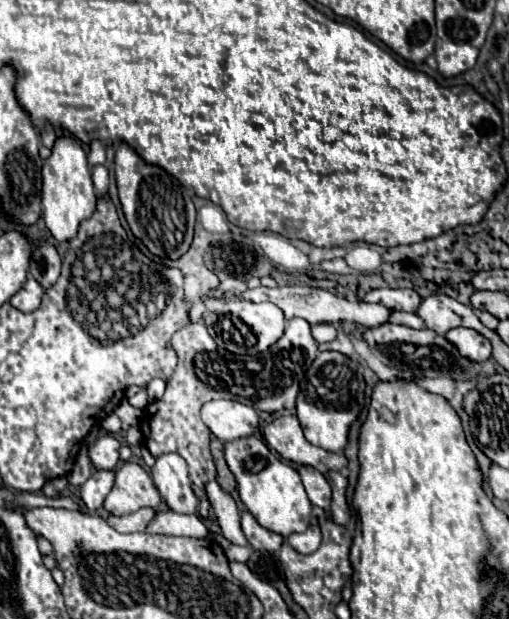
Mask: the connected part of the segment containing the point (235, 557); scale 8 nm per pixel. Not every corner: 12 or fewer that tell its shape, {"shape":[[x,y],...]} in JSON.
{"shape":[[232,545],[226,555],[230,561],[248,561],[250,547]]}

